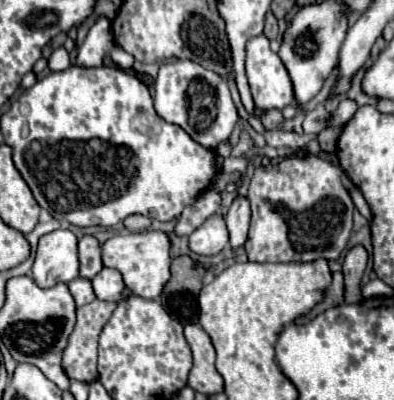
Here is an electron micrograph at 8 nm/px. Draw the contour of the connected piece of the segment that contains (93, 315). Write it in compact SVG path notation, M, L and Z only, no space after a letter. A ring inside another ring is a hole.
M95 299L77 309L77 323L63 351L63 369L69 379L91 383L97 381L97 341L109 321L117 301Z

